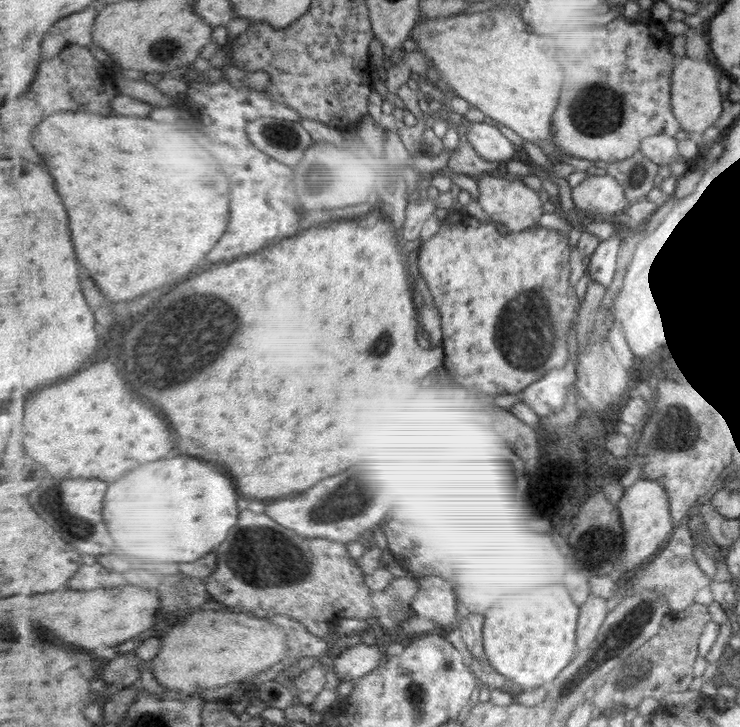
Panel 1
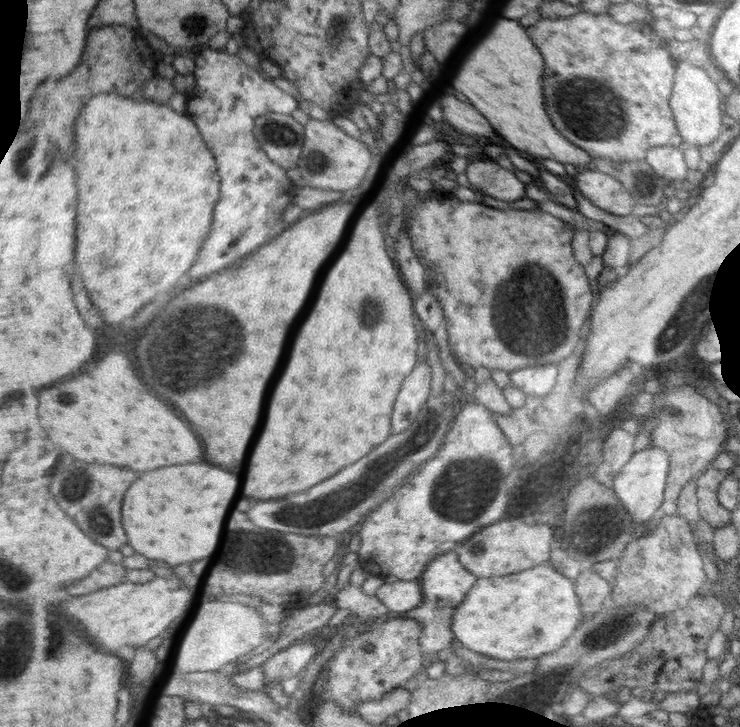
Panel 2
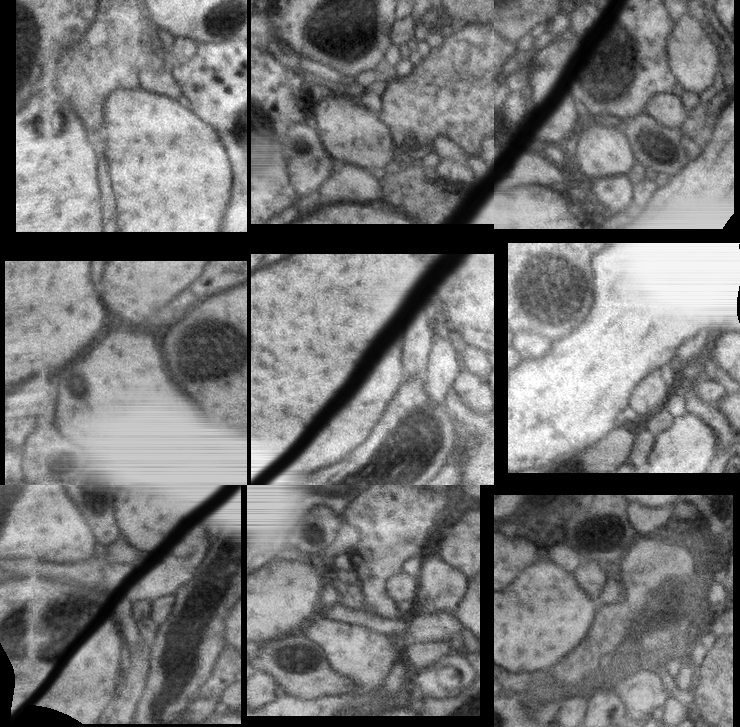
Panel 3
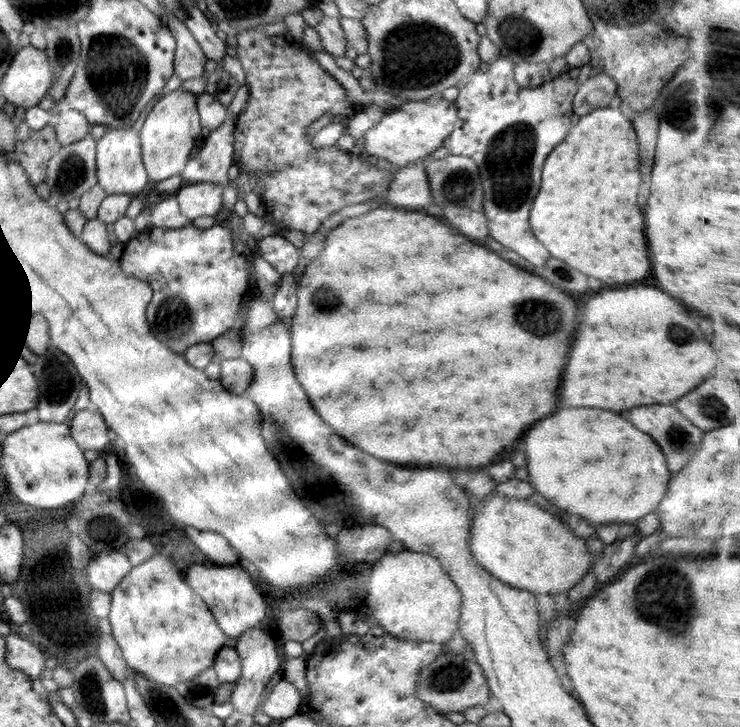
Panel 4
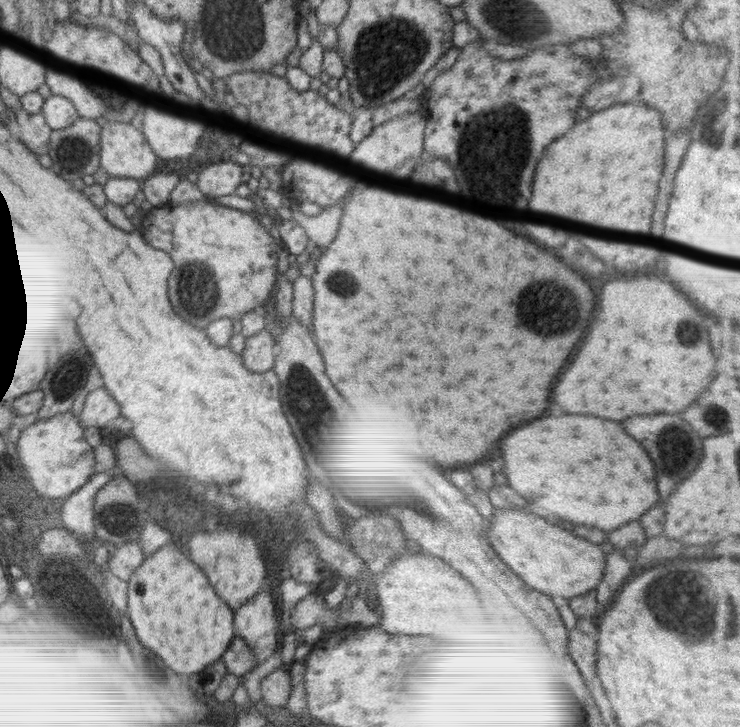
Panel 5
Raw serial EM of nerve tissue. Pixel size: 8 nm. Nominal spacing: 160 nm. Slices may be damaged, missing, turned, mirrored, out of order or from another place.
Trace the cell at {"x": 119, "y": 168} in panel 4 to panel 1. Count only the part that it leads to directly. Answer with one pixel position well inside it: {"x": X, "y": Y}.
{"x": 597, "y": 196}

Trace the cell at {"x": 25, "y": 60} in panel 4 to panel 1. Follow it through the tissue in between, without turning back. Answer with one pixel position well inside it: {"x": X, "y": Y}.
{"x": 695, "y": 94}

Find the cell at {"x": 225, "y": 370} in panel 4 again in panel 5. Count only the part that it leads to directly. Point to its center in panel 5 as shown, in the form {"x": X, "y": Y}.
{"x": 259, "y": 353}

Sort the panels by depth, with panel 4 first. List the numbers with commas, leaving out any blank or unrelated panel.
4, 5, 3, 2, 1

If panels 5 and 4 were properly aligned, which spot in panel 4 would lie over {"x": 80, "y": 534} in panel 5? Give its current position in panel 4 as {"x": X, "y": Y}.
{"x": 76, "y": 548}

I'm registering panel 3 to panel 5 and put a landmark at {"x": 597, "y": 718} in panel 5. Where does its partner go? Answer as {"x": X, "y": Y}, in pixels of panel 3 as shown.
{"x": 134, "y": 711}

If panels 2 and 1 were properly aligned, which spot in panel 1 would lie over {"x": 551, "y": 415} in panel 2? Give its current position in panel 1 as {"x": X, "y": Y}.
{"x": 558, "y": 424}

